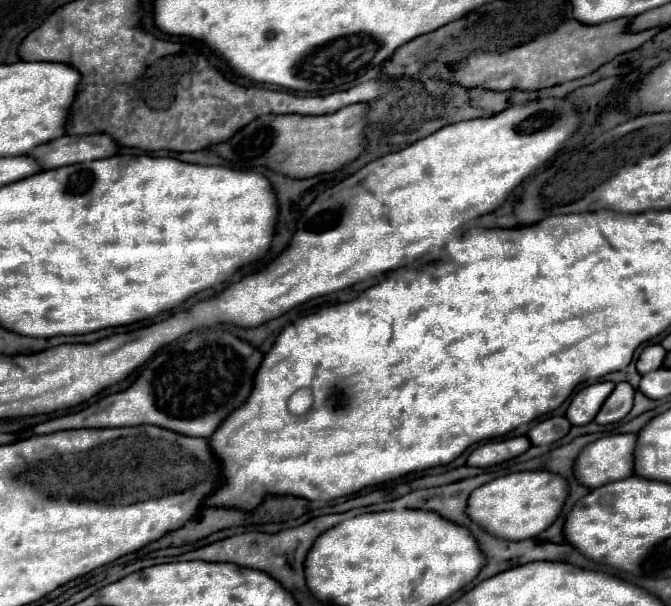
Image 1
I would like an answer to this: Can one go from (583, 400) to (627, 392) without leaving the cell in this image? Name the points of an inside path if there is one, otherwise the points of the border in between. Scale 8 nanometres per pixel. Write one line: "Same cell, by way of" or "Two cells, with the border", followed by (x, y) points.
Two cells, with the border (594, 421), (595, 416), (597, 416), (599, 410), (602, 408), (604, 401), (611, 395), (611, 392), (615, 389), (616, 385)

